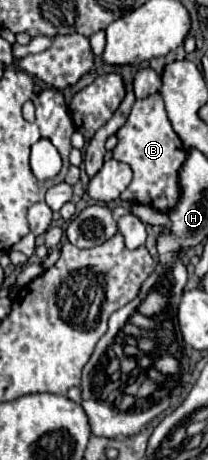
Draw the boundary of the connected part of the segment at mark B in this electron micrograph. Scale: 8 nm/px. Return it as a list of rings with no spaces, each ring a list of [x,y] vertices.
[[[154,94],[148,96],[146,100],[136,100],[126,124],[116,132],[116,136],[118,144],[112,150],[114,158],[130,164],[130,168],[134,170],[132,184],[126,188],[126,192],[122,192],[120,200],[148,204],[160,212],[168,212],[178,202],[180,196],[178,170],[186,160],[186,150],[178,134],[172,130],[172,124],[162,104],[162,96]]]

